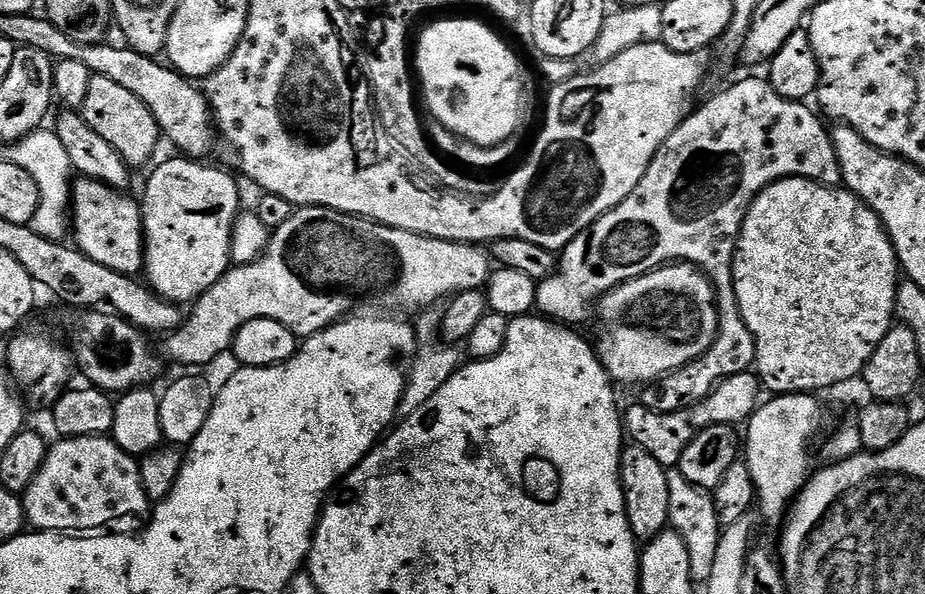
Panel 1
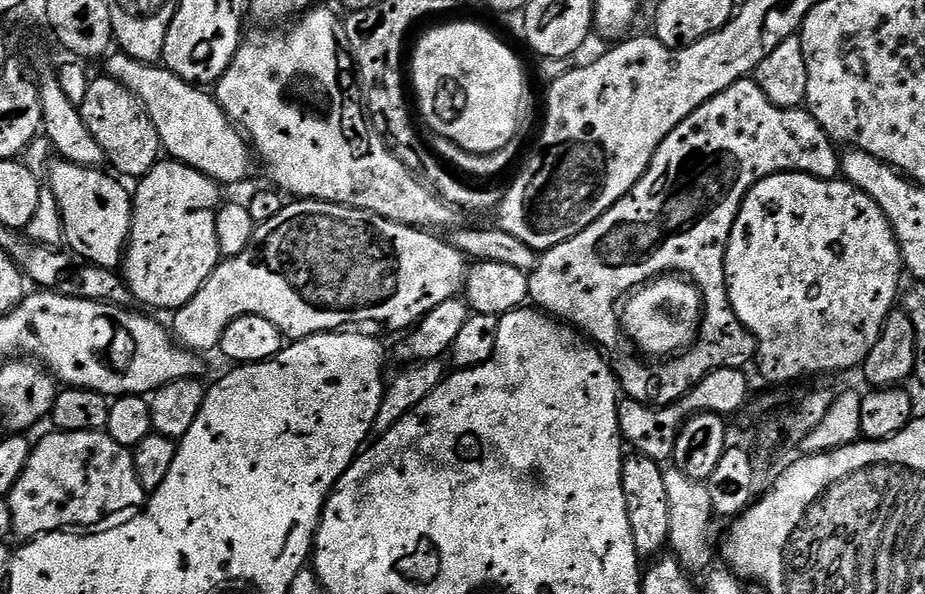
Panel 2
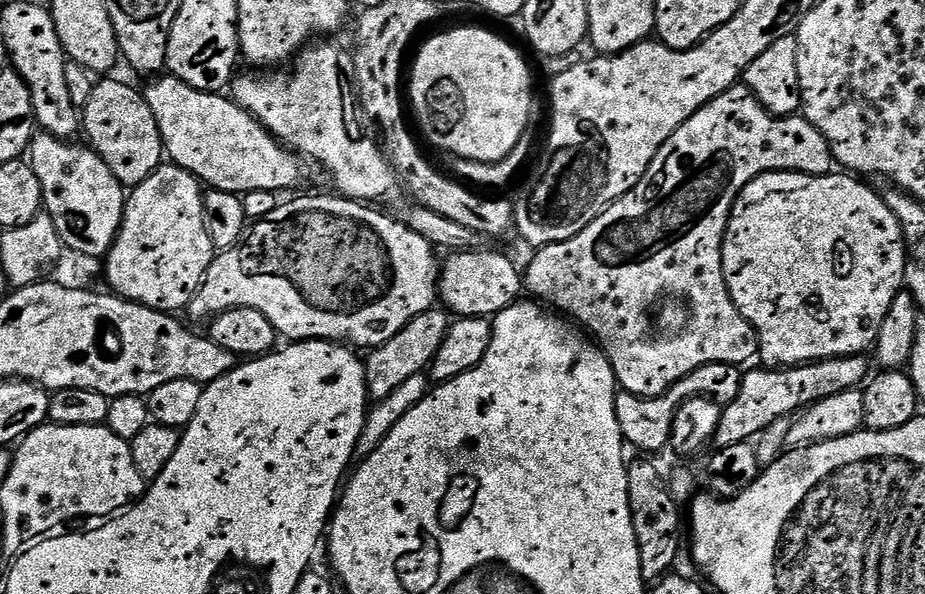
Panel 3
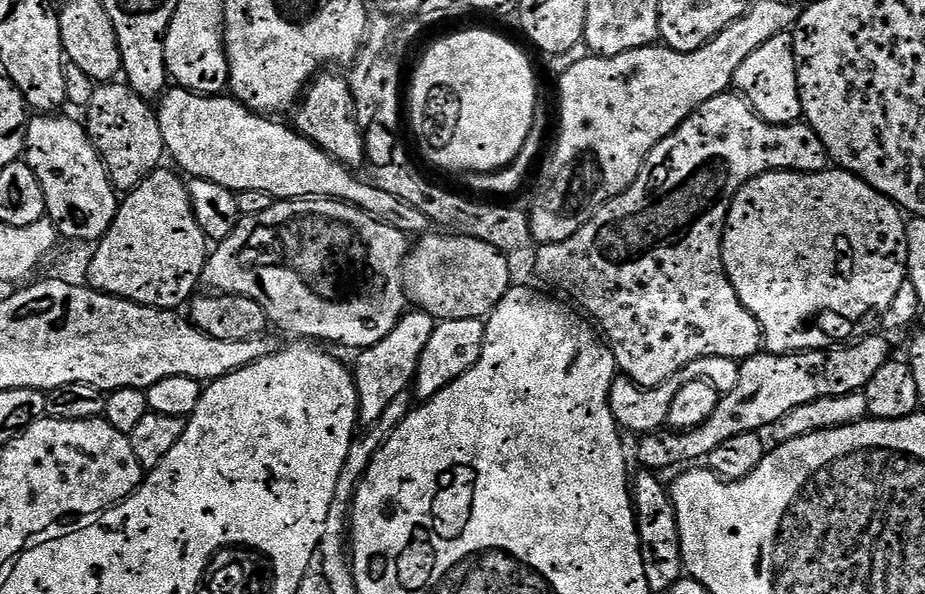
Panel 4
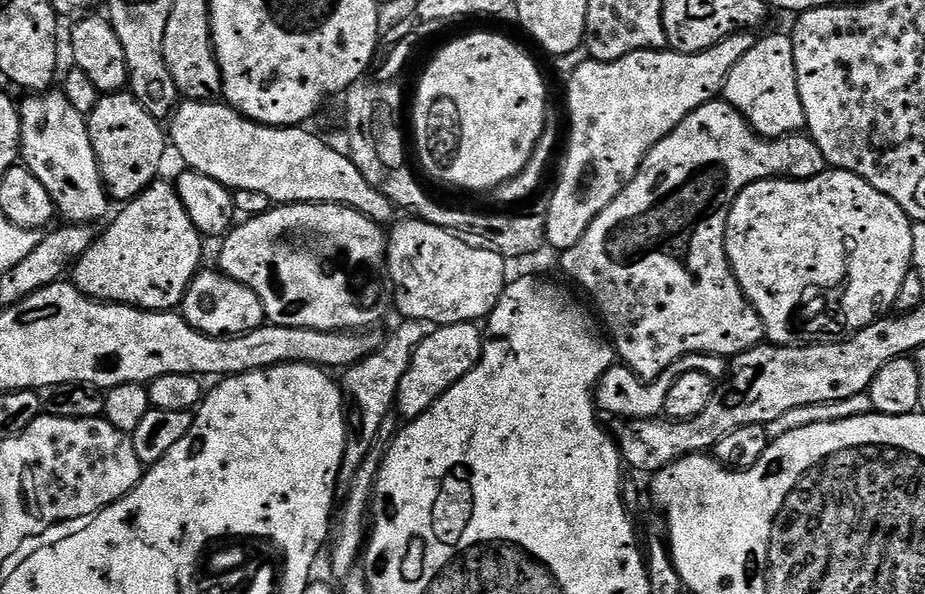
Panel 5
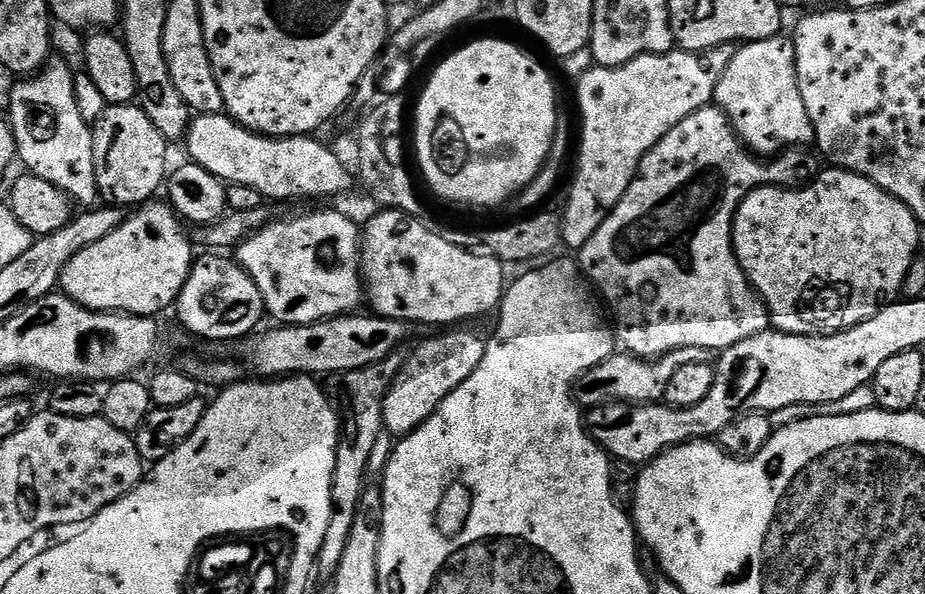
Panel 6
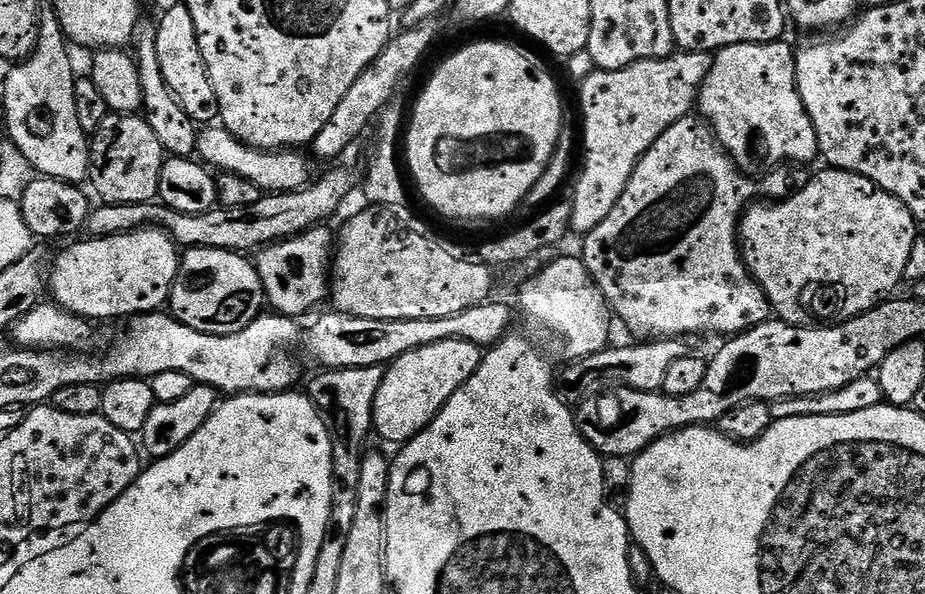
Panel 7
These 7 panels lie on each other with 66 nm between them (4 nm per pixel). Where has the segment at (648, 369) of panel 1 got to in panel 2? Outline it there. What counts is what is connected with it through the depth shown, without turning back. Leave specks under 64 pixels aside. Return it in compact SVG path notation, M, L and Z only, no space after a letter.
M665 274L637 288L623 301L620 312L625 337L636 343L637 353L648 358L671 358L691 348L700 334L701 319L700 291L691 280L676 274Z

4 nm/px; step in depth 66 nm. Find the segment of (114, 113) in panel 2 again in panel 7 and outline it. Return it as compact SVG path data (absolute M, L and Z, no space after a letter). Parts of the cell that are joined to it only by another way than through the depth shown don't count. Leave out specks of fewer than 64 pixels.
M109 114L91 137L88 154L90 185L106 204L151 204L159 197L158 178L166 153L158 134L140 114Z

